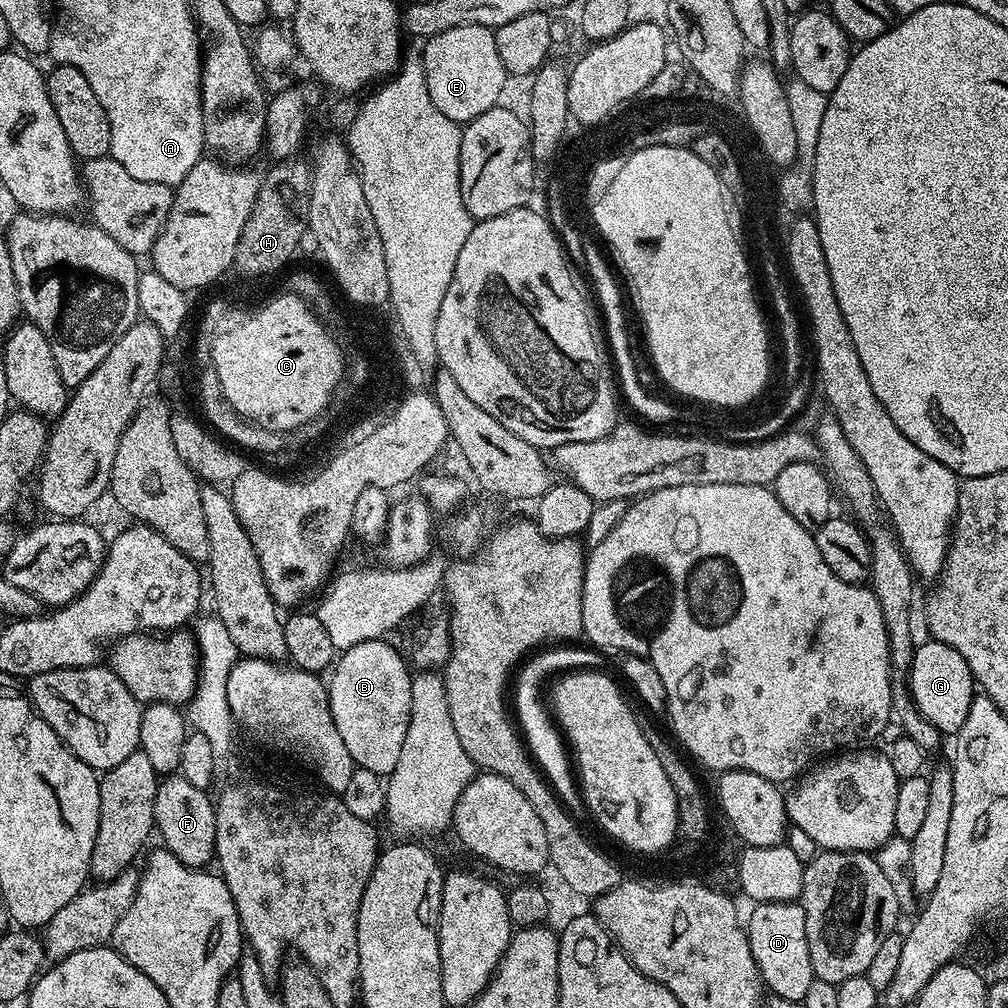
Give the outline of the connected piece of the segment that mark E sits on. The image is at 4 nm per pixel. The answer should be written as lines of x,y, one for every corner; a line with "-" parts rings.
463,24
432,36
422,48
424,56
421,55
420,60
426,70
427,90
434,106
446,118
465,124
501,101
499,98
508,82
508,75
498,55
493,29

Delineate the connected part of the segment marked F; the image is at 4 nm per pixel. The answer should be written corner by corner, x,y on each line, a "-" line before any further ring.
168,774
156,785
156,797
154,798
154,825
155,831
160,832
163,847
178,858
188,868
207,869
216,859
216,806
213,797
208,797
209,793
203,788
194,786
186,778
179,774

